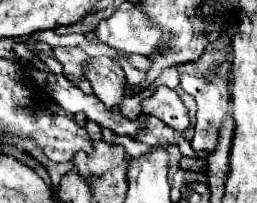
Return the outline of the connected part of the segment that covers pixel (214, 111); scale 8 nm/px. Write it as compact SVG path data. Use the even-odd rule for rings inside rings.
M229 42L207 46L199 60L187 62L187 64L177 68L179 76L181 76L181 88L197 100L197 124L195 124L195 136L191 140L191 146L197 152L199 150L205 150L205 152L215 150L221 122L229 114L229 64L227 64L227 58L225 58L227 50L229 50ZM215 78L217 78L217 82L213 82Z

